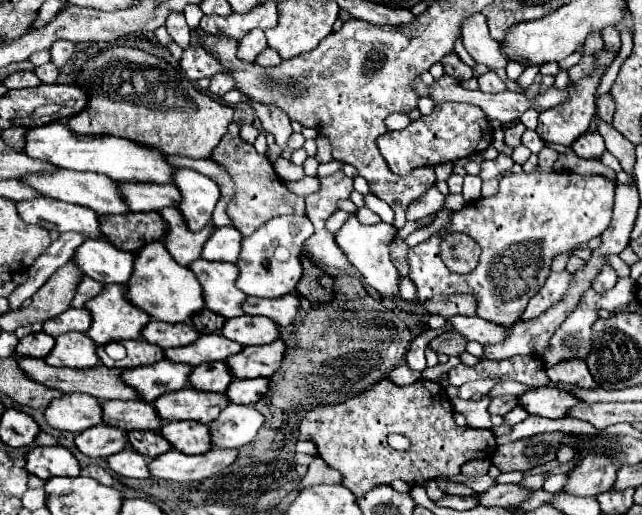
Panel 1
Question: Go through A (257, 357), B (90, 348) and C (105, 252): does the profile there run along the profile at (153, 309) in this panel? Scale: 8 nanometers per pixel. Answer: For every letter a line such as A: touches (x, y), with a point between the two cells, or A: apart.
A: apart
B: apart
C: touches (133, 269)

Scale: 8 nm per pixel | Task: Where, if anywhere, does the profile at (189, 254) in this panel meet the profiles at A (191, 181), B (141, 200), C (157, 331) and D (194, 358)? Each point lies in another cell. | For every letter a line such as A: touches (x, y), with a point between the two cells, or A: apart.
A: touches (186, 222)
B: touches (167, 207)
C: apart
D: apart

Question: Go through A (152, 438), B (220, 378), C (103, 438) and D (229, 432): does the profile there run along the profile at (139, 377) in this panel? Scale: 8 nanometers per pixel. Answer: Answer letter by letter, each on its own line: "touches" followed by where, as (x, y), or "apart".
A: apart
B: touches (190, 375)
C: apart
D: apart

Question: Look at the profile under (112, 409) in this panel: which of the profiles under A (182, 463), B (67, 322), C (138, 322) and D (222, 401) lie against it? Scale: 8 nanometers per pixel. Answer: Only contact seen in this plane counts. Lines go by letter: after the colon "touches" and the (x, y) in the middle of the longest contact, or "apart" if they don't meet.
A: apart
B: apart
C: apart
D: touches (157, 412)

